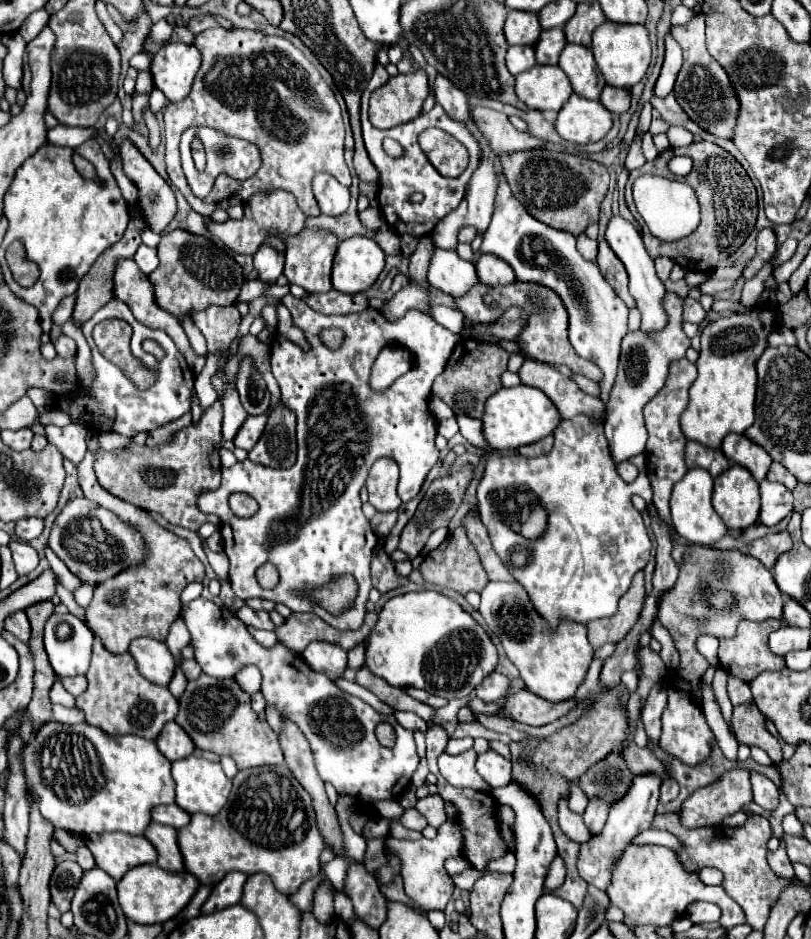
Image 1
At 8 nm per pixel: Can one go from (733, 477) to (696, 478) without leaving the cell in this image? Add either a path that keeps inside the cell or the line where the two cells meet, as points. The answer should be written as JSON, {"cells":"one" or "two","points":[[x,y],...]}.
{"cells":"two","points":[[714,478],[712,506],[717,515],[723,520],[729,534]]}

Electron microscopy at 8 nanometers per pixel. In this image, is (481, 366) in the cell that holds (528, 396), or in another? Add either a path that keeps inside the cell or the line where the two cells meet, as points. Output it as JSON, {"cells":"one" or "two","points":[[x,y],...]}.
{"cells":"two","points":[[481,420],[481,417],[484,413],[484,406],[486,406],[486,400],[490,398],[491,395],[494,395],[495,391],[501,389],[502,386]]}

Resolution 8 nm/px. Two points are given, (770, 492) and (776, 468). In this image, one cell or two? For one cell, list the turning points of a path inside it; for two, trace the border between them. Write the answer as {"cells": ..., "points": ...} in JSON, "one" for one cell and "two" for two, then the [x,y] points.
{"cells":"two","points":[[766,478],[772,482],[782,483],[785,487],[787,487],[787,489],[789,489],[789,491],[792,491]]}

